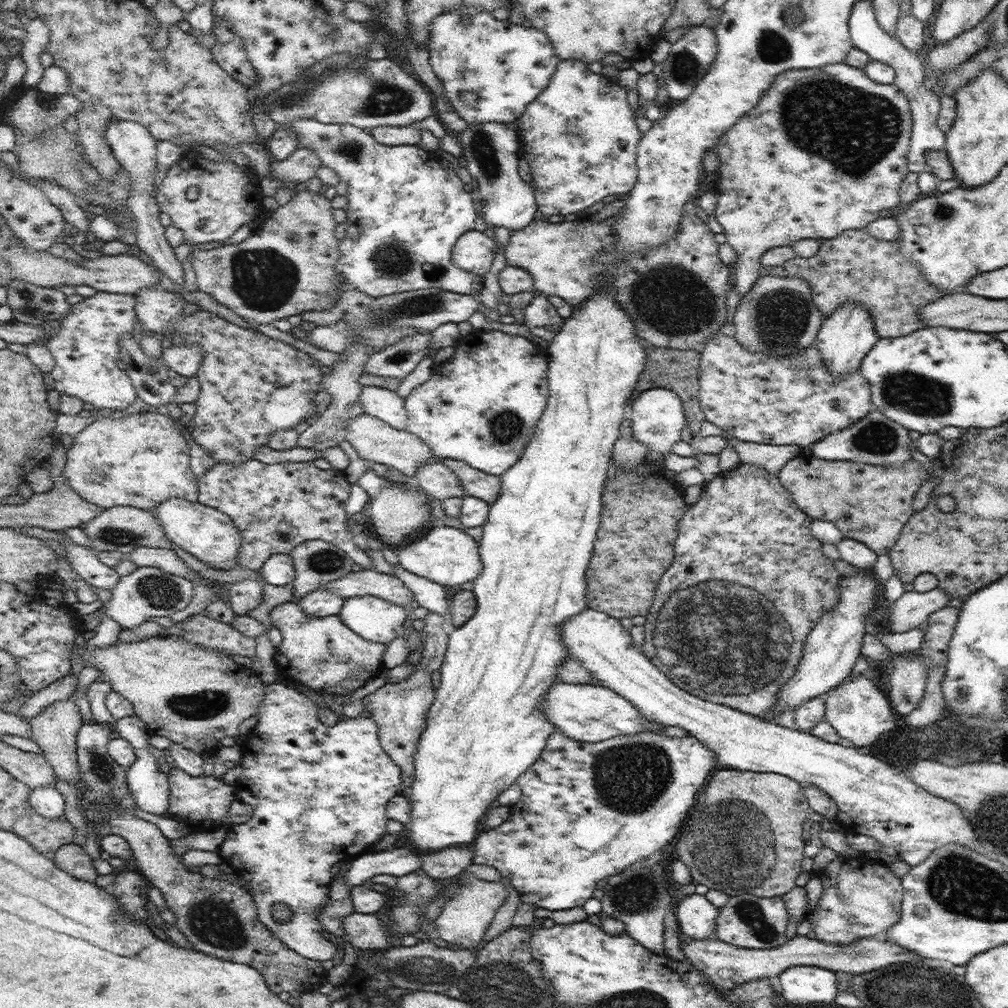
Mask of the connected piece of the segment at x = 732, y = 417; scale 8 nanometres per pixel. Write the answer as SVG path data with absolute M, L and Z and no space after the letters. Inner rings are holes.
M733 334L713 336L707 340L701 360L699 360L699 406L705 420L721 428L725 434L737 440L757 442L757 444L777 444L789 446L797 444L805 452L811 444L823 440L827 434L841 432L843 428L859 422L871 410L871 386L857 370L847 376L833 376L825 368L817 346L801 348L791 356L769 356L765 352L745 350Z

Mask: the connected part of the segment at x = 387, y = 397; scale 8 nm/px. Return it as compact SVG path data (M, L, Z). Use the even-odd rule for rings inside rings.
M373 384L373 386L363 386L359 394L359 402L365 414L383 420L391 428L405 430L405 424L407 424L407 414L403 404L405 398L399 398L395 392Z

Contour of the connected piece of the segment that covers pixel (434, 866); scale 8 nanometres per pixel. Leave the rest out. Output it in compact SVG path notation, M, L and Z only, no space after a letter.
M473 846L469 848L441 848L439 852L421 854L421 870L433 878L453 878L473 864Z

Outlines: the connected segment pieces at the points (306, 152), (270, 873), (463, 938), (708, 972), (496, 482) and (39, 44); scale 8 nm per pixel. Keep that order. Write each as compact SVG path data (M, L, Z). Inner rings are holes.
M297 146L297 150L281 162L271 160L271 176L281 184L287 184L287 182L295 186L303 184L315 178L319 168L321 168L321 162L317 154L305 146Z
M265 682L265 690L263 690L263 700L259 704L259 710L257 714L253 716L253 722L255 722L255 728L249 730L249 734L245 736L243 744L241 744L241 762L239 766L243 768L241 772L241 778L235 782L235 800L239 802L245 802L253 808L253 816L247 824L231 824L227 828L227 834L217 850L217 854L221 856L221 860L233 868L233 874L235 876L241 876L245 878L245 882L249 884L249 888L245 888L251 896L253 896L253 902L255 902L255 908L257 908L257 918L261 924L265 924L265 928L269 932L273 932L273 936L277 936L283 944L287 944L287 948L295 950L299 956L305 956L309 960L331 960L333 954L337 952L335 944L331 944L329 940L325 940L321 934L323 934L323 928L317 920L317 914L319 914L319 908L327 902L329 898L329 886L333 882L333 876L331 876L331 866L337 866L341 864L343 860L353 860L361 854L365 854L373 842L381 840L385 836L385 824L389 822L389 818L385 816L385 806L389 804L389 800L393 800L399 792L399 786L401 786L401 770L399 766L385 754L385 750L381 748L379 744L379 736L377 736L377 726L375 722L369 718L371 712L363 710L357 718L341 718L335 726L323 726L319 720L317 720L317 704L313 704L309 698L305 698L303 694L299 694L297 690L291 690L291 688L285 688L281 684L273 684L273 682ZM277 902L283 902L293 914L289 918L287 924L279 924L277 920L273 920L273 914L271 914L271 908L277 904Z
M473 876L471 882L467 882L467 884L461 882L461 886L453 890L453 896L445 898L443 910L439 912L437 918L431 920L431 924L437 928L437 936L441 940L445 940L449 946L477 952L483 944L485 930L493 922L497 908L501 908L501 904L505 904L505 898L507 898L507 888L501 880L485 882L485 880L477 880Z
M811 934L809 936L797 936L787 940L785 944L777 946L777 948L769 948L769 950L751 950L751 948L739 948L733 944L727 944L723 940L713 938L705 938L705 940L689 940L689 942L681 942L683 954L687 956L687 962L693 964L699 972L703 972L709 982L717 984L717 988L723 990L735 990L737 986L743 986L751 980L759 980L759 978L773 978L779 976L781 972L785 972L787 968L793 966L815 966L815 968L825 968L829 972L835 974L865 974L871 970L879 970L885 968L889 964L899 964L899 962L927 962L925 958L919 958L919 954L915 952L907 952L907 948L899 948L899 944L891 944L885 938L861 938L855 940L853 944L827 944L821 940L815 940Z
M441 460L441 464L455 472L465 496L475 496L487 504L493 504L497 500L501 492L501 476L491 476L487 472L475 470L461 460Z
M35 18L27 24L27 34L23 38L23 58L25 64L29 66L29 72L25 76L25 84L29 88L39 88L39 84L45 78L45 70L41 64L41 54L47 52L49 44L51 44L51 28L43 18Z

